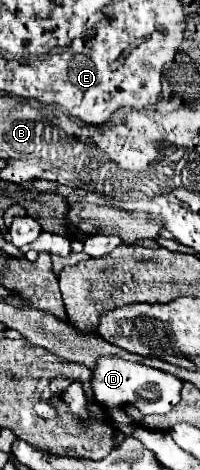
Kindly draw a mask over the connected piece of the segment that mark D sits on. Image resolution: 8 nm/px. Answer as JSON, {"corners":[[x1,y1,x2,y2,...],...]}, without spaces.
{"corners":[[102,357,96,361,96,367,92,369,90,387,94,391,94,399,104,409,112,409,124,403,136,405,144,415,154,413,166,413,180,401,180,389,184,381,176,375,170,375,162,369,154,369,142,363,132,363,122,357]]}

